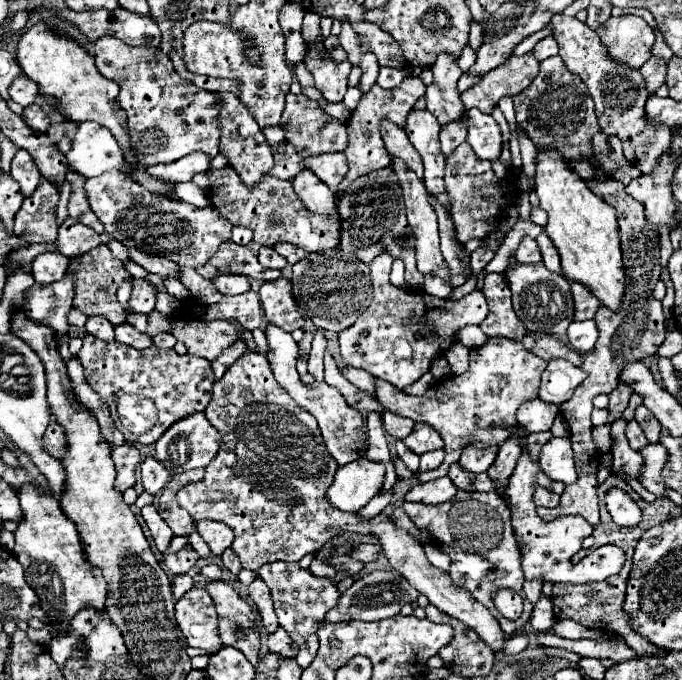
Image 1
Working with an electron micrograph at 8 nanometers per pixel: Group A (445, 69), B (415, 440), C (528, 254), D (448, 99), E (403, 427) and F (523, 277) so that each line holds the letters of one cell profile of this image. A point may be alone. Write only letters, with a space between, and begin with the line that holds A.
A D
B
C
E
F

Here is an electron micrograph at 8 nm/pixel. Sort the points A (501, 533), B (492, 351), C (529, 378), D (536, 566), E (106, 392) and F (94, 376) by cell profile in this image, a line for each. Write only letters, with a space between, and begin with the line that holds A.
A
B C
D
E F

